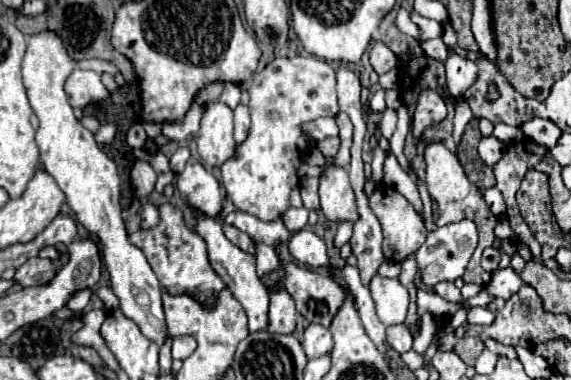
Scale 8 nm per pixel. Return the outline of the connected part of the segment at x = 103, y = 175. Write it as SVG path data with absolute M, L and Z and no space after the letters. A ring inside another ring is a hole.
M43 30L39 34L29 36L27 54L23 58L23 82L27 88L29 104L41 122L39 130L37 130L37 146L41 152L41 162L43 162L45 170L55 178L57 186L63 190L69 208L75 212L75 218L89 230L89 234L99 238L101 248L103 248L103 260L105 260L109 276L111 276L111 288L113 288L113 294L119 298L119 310L139 326L139 330L143 332L145 338L149 338L151 342L161 346L169 336L165 314L163 314L161 284L159 284L155 272L151 270L145 254L139 248L135 248L127 238L127 232L125 232L125 226L121 220L121 206L119 206L119 184L121 182L117 176L115 162L97 146L97 142L93 140L93 134L79 124L79 120L73 114L73 108L67 102L63 84L65 84L67 76L71 74L73 66L75 66L75 62L71 60L67 50L63 50L63 40L57 34L51 34L51 30Z

